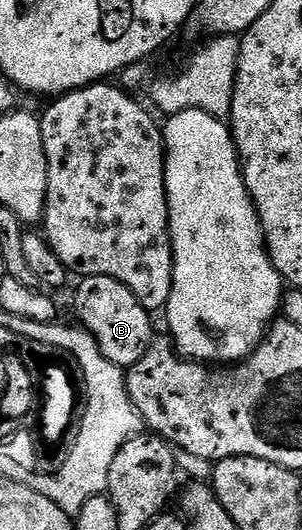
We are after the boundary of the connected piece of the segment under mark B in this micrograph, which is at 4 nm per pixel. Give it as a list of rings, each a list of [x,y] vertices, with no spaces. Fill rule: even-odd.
[[[86,277],[79,282],[76,289],[76,313],[80,316],[79,324],[87,329],[89,335],[98,343],[102,355],[110,359],[110,363],[121,367],[131,367],[146,355],[152,346],[152,317],[149,310],[138,303],[134,291],[118,279],[109,277]]]

